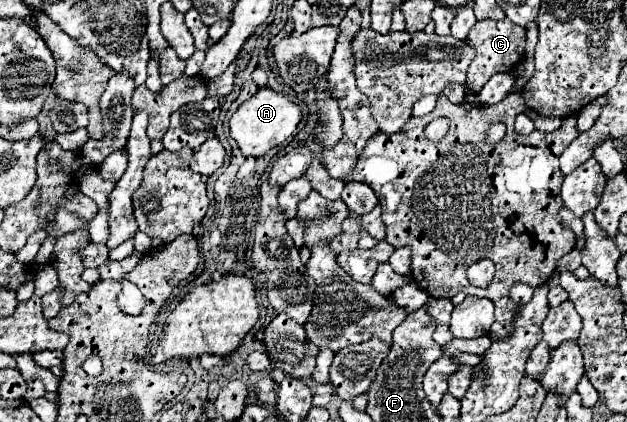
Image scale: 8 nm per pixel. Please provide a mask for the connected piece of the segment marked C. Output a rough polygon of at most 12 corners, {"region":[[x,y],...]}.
{"region":[[477,21],[465,89],[477,95],[495,73],[525,57],[525,27]]}

